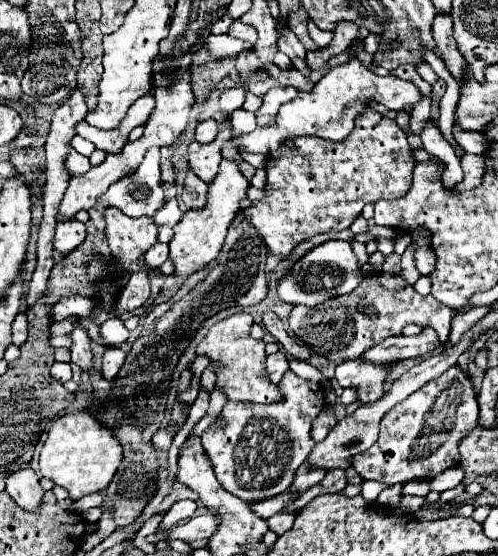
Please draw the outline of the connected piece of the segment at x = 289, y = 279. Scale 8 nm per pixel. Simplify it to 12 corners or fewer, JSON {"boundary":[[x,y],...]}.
{"boundary":[[346,241],[300,257],[276,293],[314,307],[358,287],[362,275]]}

